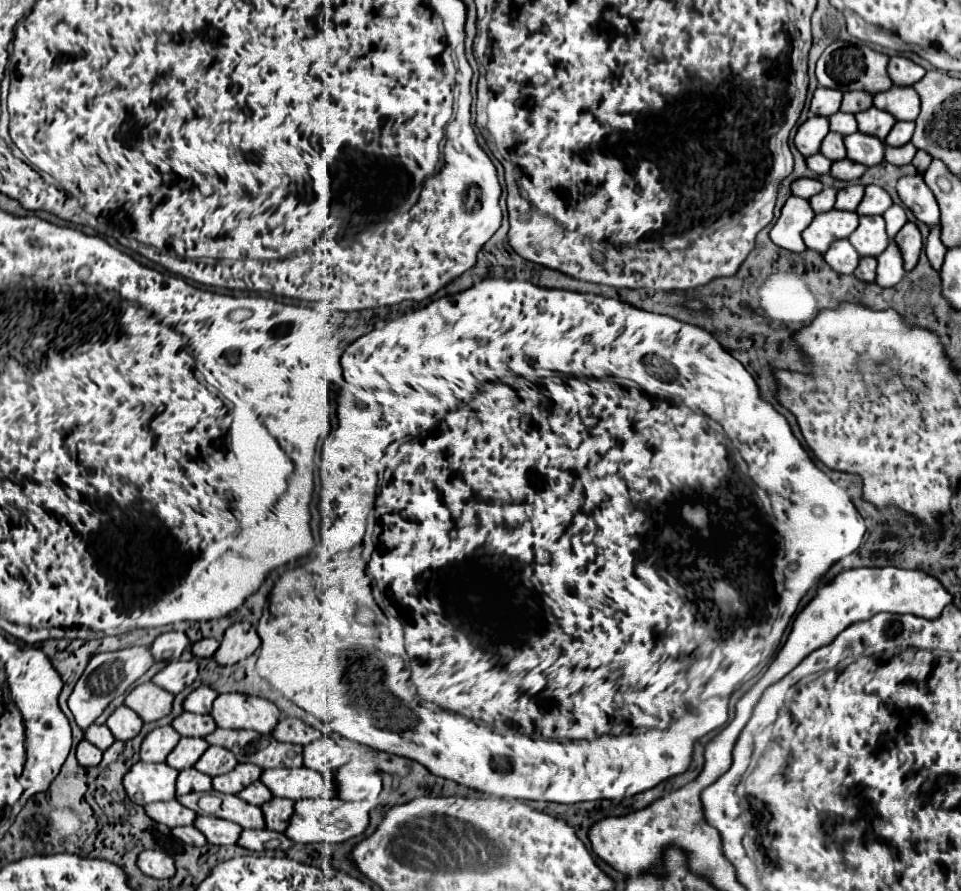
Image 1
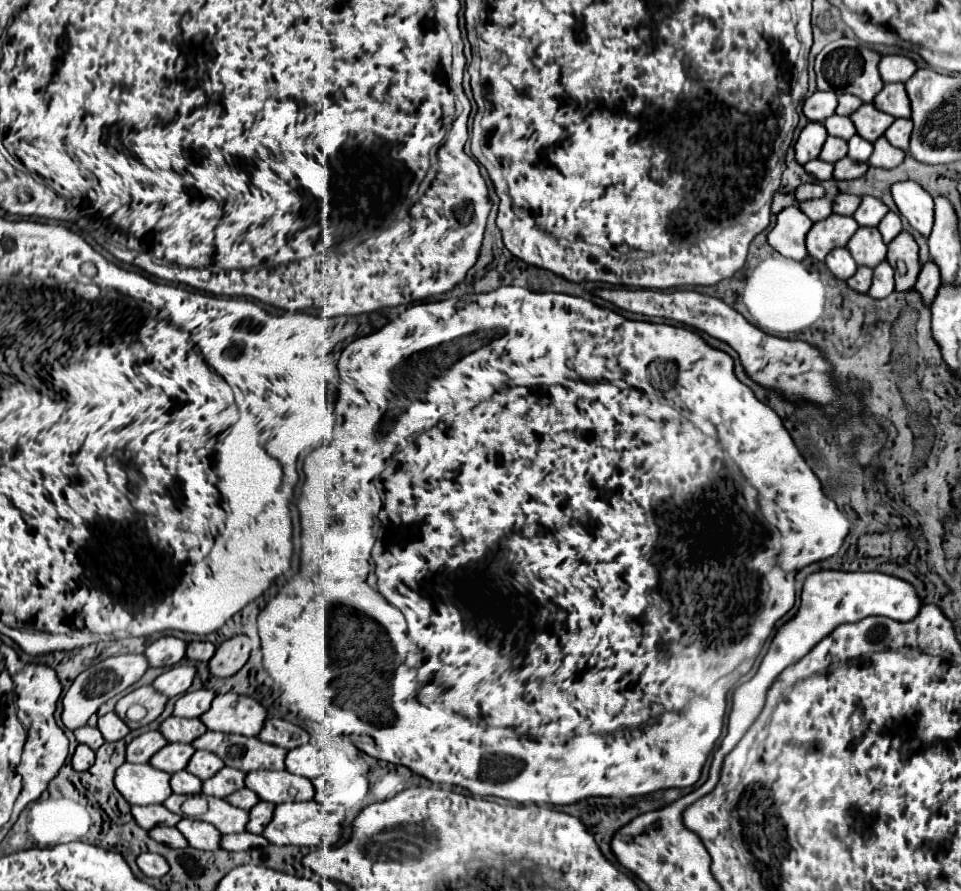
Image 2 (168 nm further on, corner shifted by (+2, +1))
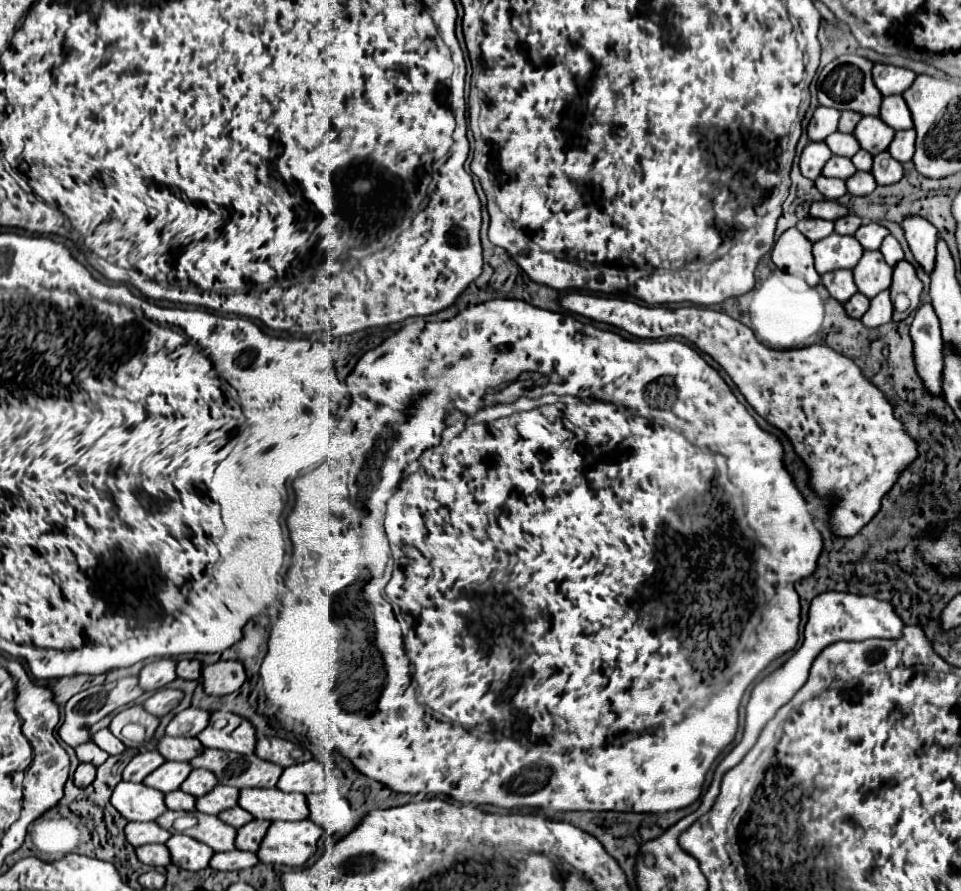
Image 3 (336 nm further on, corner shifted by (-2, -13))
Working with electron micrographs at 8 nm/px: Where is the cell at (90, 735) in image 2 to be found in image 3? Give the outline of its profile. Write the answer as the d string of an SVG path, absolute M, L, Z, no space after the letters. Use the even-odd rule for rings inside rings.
M85 742L85 744L77 746L75 752L77 752L79 762L89 762L89 764L93 764L93 766L101 766L101 764L109 758L109 756L107 756L99 746L95 746L93 742Z

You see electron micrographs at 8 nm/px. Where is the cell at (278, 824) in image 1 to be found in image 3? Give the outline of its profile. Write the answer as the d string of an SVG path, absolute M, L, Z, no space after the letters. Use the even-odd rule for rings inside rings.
M251 820L247 826L241 826L235 836L235 848L257 852L269 824L271 822L267 822L267 820Z

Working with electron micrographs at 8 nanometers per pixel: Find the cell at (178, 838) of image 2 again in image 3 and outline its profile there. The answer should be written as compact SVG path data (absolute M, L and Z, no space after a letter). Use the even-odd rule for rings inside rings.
M145 844L135 850L139 862L145 862L149 866L167 866L171 864L169 850L165 844Z

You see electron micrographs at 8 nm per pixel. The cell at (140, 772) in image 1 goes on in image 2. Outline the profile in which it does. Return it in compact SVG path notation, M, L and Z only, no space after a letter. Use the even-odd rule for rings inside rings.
M125 762L115 774L115 788L131 806L163 804L171 796L169 780L171 774L159 772L149 764Z

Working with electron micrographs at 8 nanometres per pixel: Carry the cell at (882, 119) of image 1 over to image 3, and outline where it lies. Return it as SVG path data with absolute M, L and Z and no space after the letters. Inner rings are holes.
M863 116L853 134L863 150L877 156L879 152L885 152L889 148L895 130L891 130L879 116Z

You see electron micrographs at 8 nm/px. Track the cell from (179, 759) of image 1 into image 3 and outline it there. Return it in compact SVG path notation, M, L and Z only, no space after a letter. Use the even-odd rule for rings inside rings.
M165 762L165 764L161 764L155 772L151 772L151 774L143 780L143 784L167 794L167 792L179 790L181 782L189 776L191 770L193 770L193 768L191 768L189 762Z

